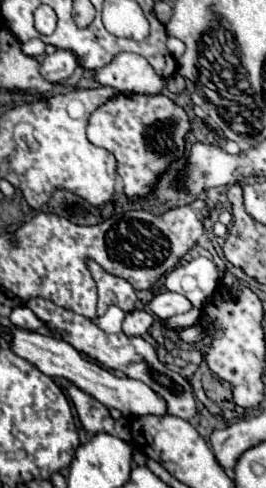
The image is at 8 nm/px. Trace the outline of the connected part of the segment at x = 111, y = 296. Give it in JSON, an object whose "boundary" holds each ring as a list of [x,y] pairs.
{"boundary":[[[87,259],[87,267],[89,267],[97,287],[97,317],[105,315],[107,307],[111,307],[111,305],[117,305],[123,311],[133,311],[135,309],[137,293],[131,287],[131,283],[123,281],[121,277],[115,277],[115,275],[107,273],[93,259]]]}

